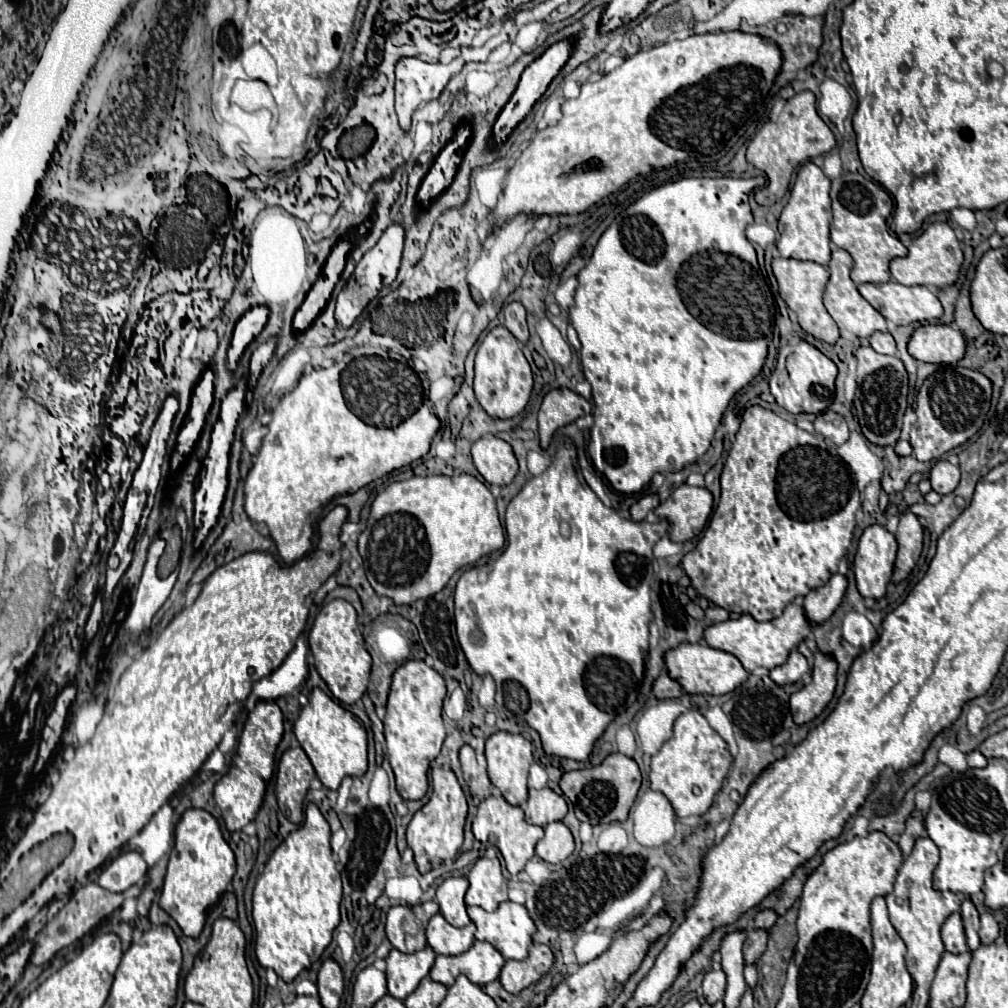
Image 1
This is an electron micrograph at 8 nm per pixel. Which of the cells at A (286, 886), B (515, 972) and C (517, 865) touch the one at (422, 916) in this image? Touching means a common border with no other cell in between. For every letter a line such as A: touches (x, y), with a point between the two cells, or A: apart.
A: apart
B: apart
C: apart

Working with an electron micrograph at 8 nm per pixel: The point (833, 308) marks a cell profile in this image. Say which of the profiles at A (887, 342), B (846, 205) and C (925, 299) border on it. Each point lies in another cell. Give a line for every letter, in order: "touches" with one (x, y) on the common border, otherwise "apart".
A: touches (876, 332)
B: touches (851, 258)
C: touches (870, 304)

